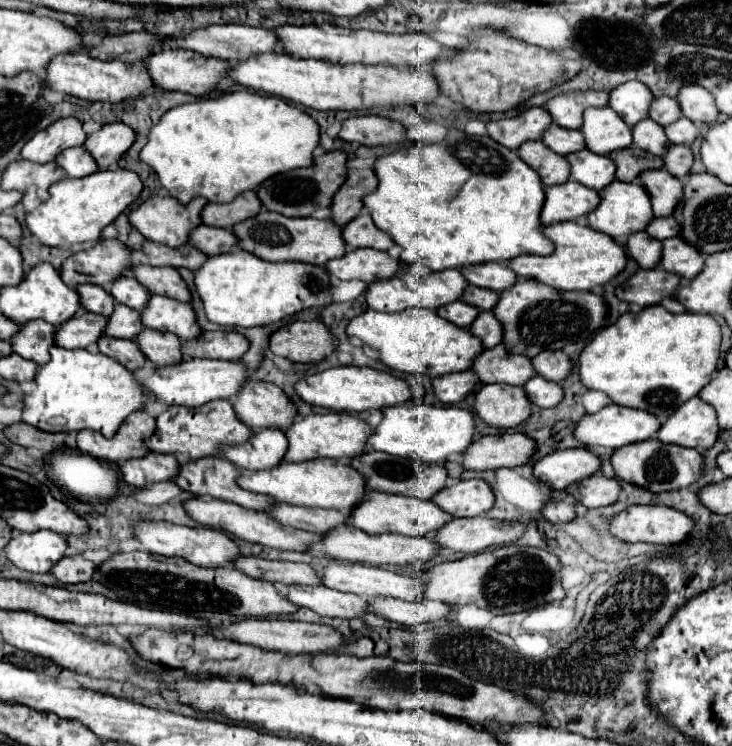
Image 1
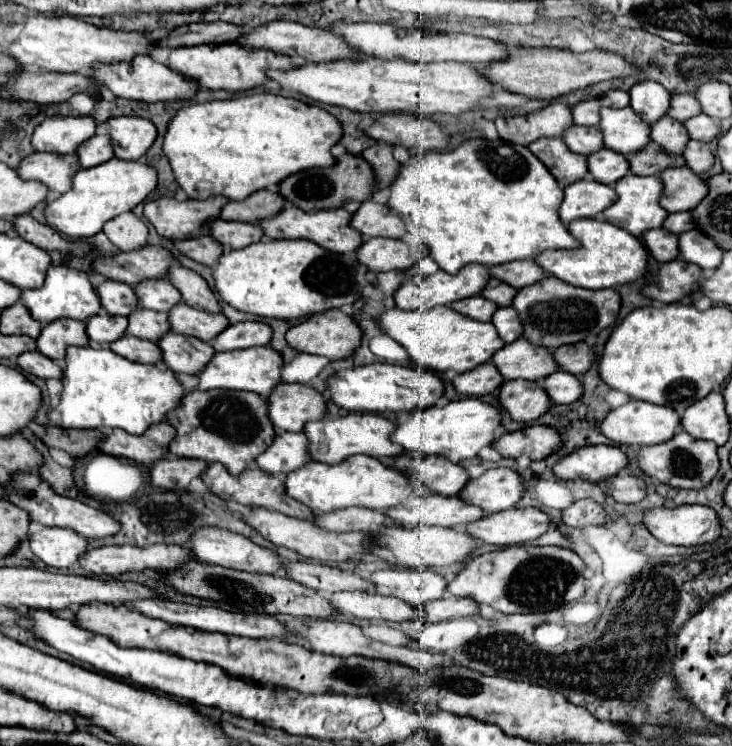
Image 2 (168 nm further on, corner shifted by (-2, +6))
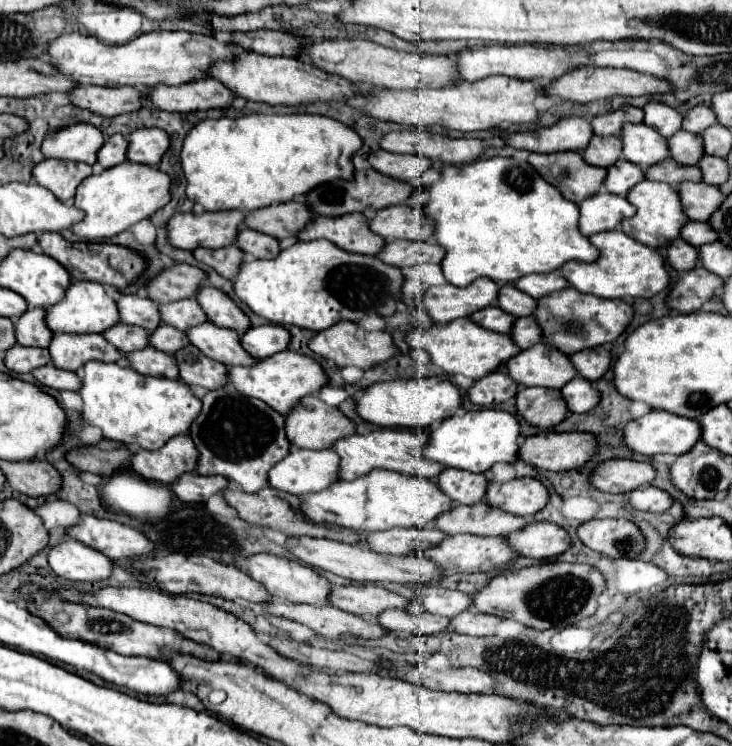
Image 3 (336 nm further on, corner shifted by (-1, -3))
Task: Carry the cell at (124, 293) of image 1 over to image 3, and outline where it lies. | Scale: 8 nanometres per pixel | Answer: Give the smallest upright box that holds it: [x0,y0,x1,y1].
[159,299,209,331]

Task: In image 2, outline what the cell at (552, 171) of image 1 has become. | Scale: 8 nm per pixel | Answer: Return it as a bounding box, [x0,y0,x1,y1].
[528,138,586,186]

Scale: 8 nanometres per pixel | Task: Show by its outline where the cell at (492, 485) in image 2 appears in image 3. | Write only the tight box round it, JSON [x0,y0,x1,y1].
[485,477,549,517]

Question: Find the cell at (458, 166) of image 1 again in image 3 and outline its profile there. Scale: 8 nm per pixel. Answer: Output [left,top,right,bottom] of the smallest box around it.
[423,157,599,287]

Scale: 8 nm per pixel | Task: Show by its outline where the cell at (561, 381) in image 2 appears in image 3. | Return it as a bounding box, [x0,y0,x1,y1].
[561,377,599,413]

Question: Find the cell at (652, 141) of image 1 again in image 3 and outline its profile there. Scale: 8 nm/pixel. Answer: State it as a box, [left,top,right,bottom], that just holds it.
[667,131,705,165]

